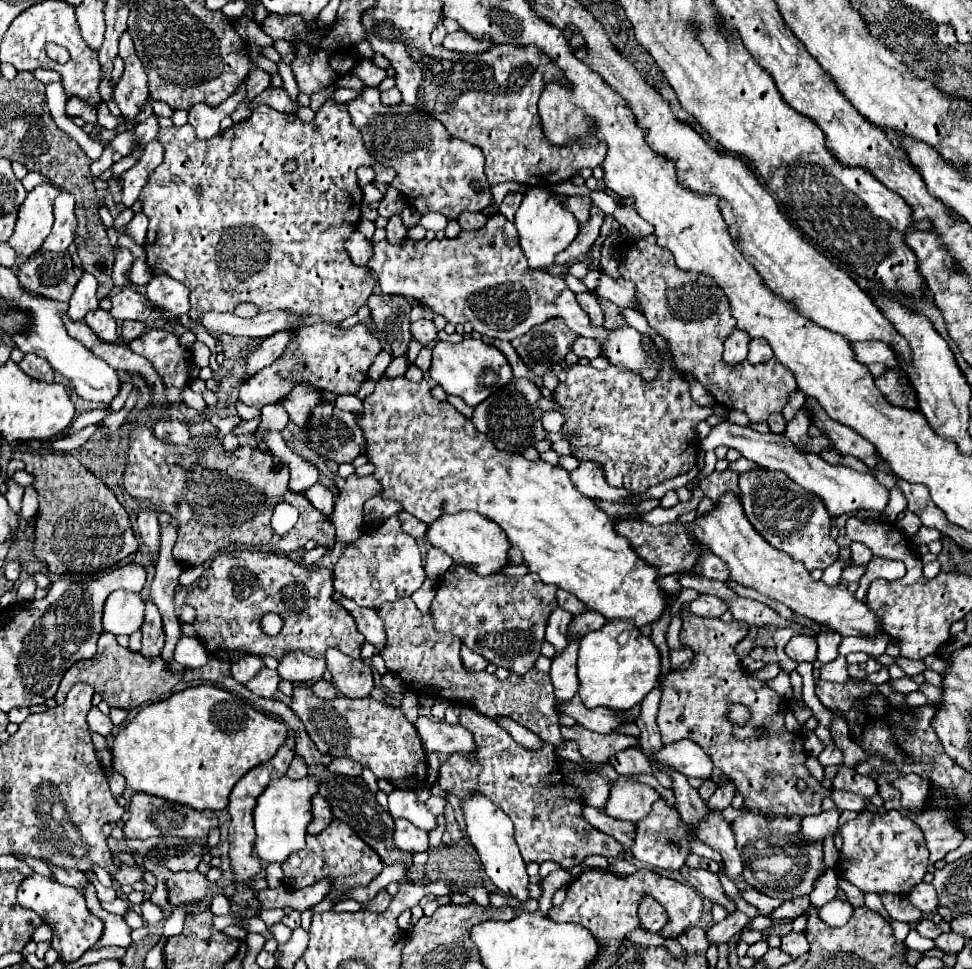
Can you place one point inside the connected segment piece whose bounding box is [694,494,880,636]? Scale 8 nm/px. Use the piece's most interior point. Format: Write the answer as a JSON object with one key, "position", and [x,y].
{"position":[752,562]}

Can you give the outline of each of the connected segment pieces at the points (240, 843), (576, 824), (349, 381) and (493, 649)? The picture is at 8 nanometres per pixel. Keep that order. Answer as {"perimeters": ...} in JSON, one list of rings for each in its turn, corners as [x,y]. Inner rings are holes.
{"perimeters":[[[[290,734],[288,740],[278,748],[276,756],[272,756],[272,760],[264,762],[264,764],[258,764],[256,768],[252,768],[250,772],[246,772],[242,776],[242,780],[234,786],[232,794],[230,794],[230,804],[228,804],[228,810],[230,810],[230,816],[232,816],[232,822],[230,822],[230,834],[228,834],[228,840],[230,840],[230,862],[232,862],[232,868],[234,868],[234,874],[236,874],[236,884],[238,884],[238,892],[232,896],[232,908],[248,908],[248,914],[252,916],[254,912],[258,912],[258,904],[256,904],[256,898],[254,898],[254,890],[246,888],[246,884],[260,872],[260,860],[254,856],[252,852],[252,844],[254,844],[254,806],[256,806],[256,800],[258,796],[262,794],[262,790],[272,782],[272,780],[278,780],[282,776],[286,776],[286,770],[294,758],[294,736]]],[[[462,708],[460,724],[472,732],[476,748],[468,754],[452,754],[440,768],[438,786],[458,800],[468,800],[480,792],[492,804],[504,810],[516,830],[516,844],[526,862],[552,860],[564,870],[582,864],[586,856],[602,854],[606,858],[622,856],[622,846],[608,834],[596,832],[582,816],[584,796],[580,788],[568,784],[554,758],[554,746],[544,744],[542,750],[528,750],[514,742],[496,722],[484,718],[472,708]]],[[[316,322],[310,326],[302,326],[296,330],[294,340],[274,364],[262,368],[260,372],[256,372],[256,376],[248,378],[240,386],[238,400],[246,406],[256,408],[276,404],[290,394],[296,382],[310,382],[316,390],[356,394],[360,382],[366,378],[366,372],[380,350],[380,340],[364,324],[356,324],[348,330],[342,330],[332,322]]],[[[452,564],[440,578],[430,614],[438,632],[458,636],[472,652],[522,676],[534,668],[534,662],[540,656],[544,624],[556,606],[556,586],[544,584],[532,572],[520,578],[508,578],[502,574],[480,576],[470,568]]]]}

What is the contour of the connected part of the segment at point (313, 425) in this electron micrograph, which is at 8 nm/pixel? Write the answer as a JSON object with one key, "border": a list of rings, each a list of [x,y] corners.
{"border":[[[326,400],[314,406],[304,432],[306,440],[310,440],[310,448],[320,458],[328,458],[336,464],[352,462],[366,446],[356,418]]]}

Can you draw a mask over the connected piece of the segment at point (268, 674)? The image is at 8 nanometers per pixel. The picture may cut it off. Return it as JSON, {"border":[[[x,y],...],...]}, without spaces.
{"border":[[[264,668],[264,672],[260,672],[256,676],[256,680],[250,680],[246,684],[246,688],[250,692],[254,692],[256,696],[262,696],[262,698],[272,698],[276,692],[278,692],[278,684],[280,684],[280,674],[276,670],[268,670]]]}

